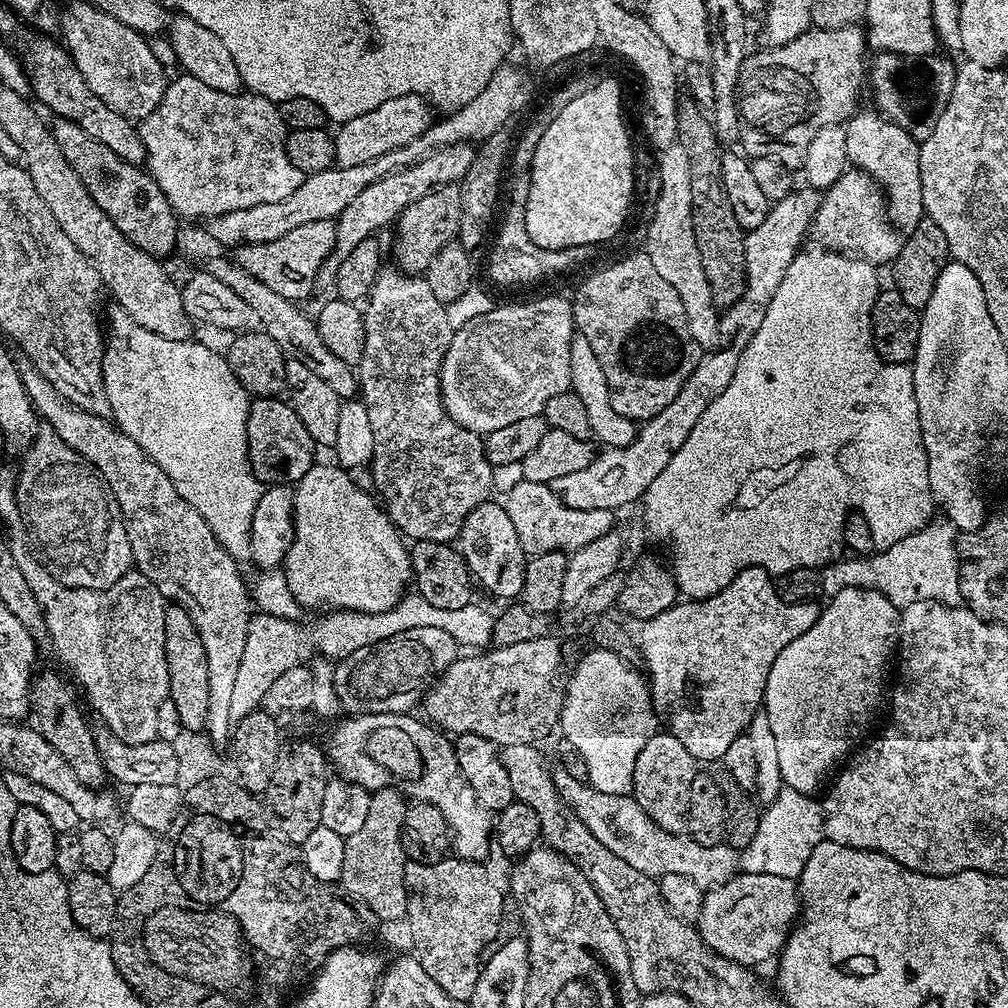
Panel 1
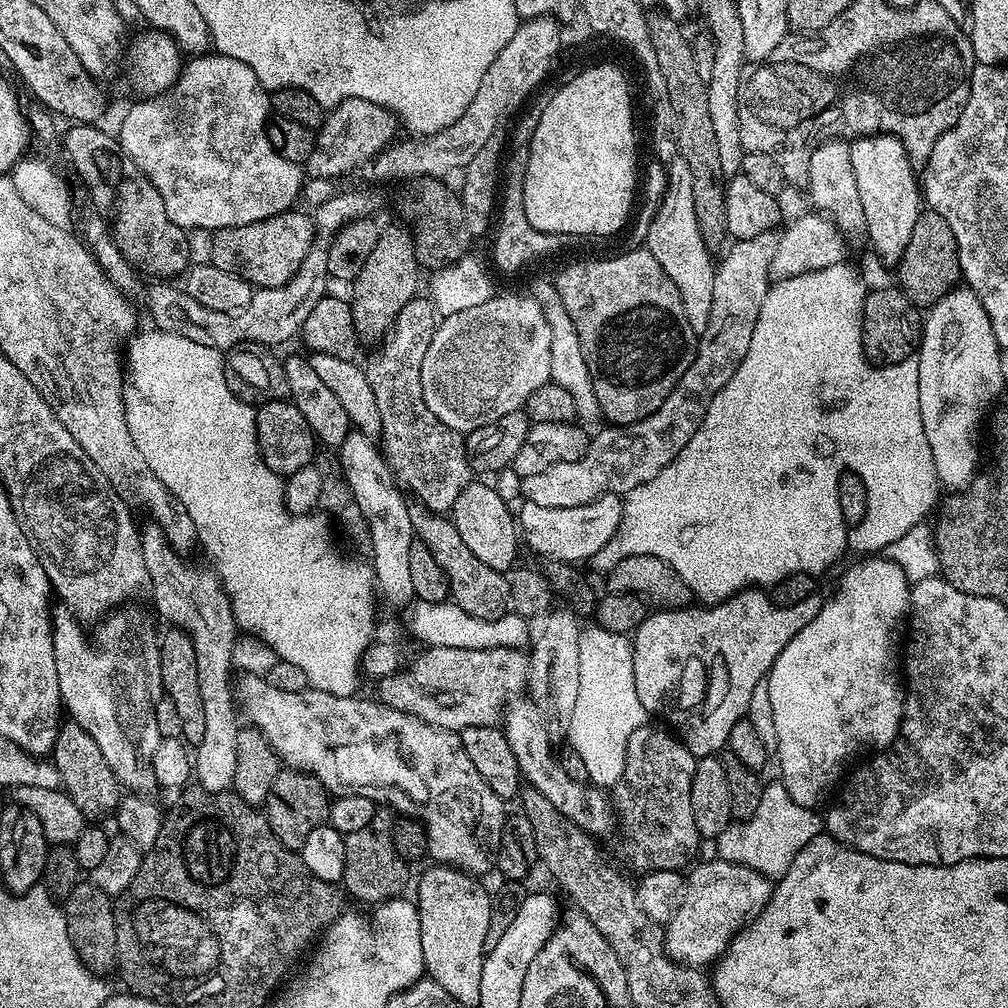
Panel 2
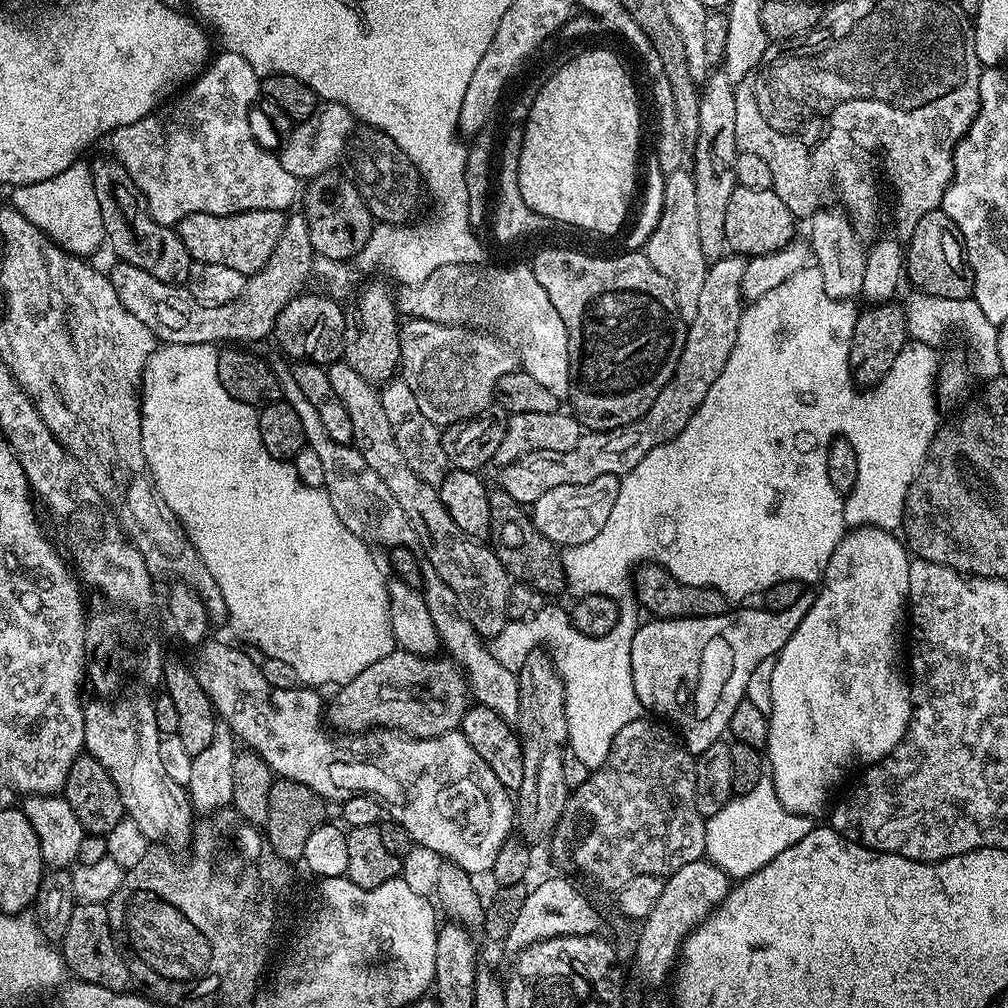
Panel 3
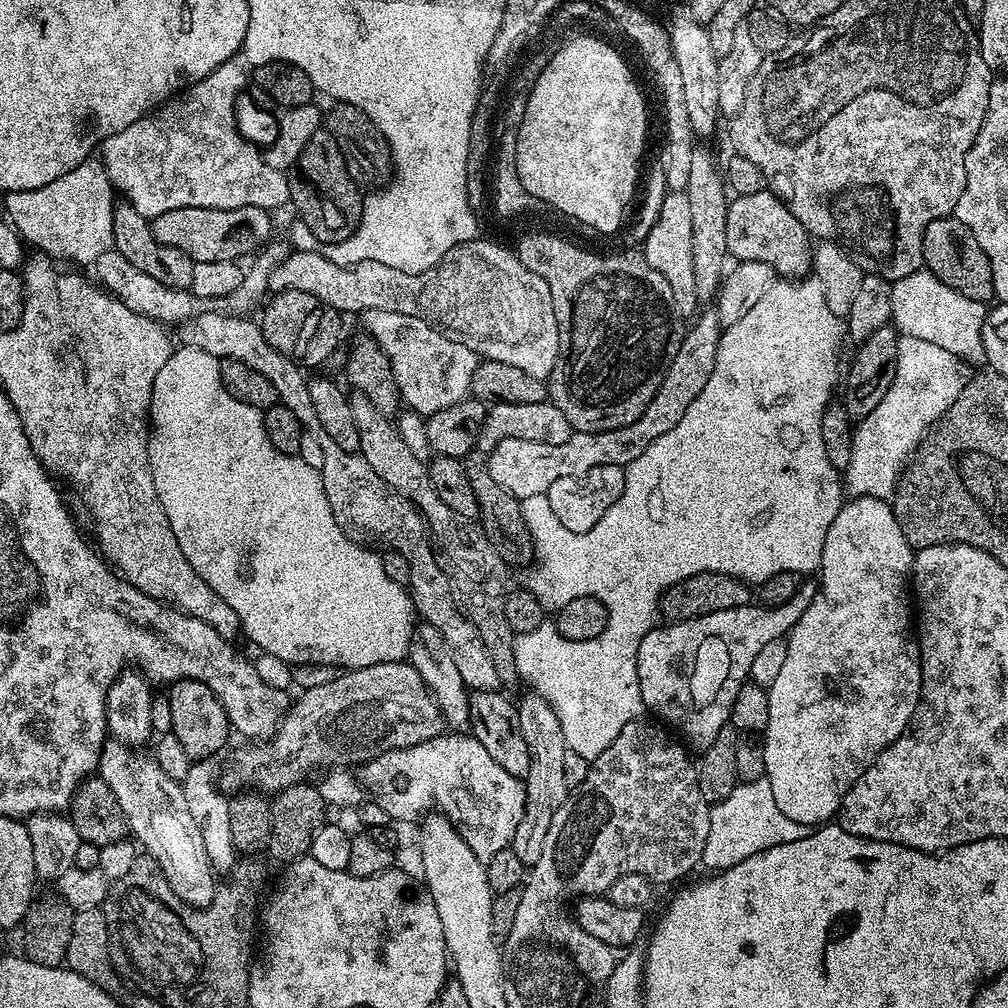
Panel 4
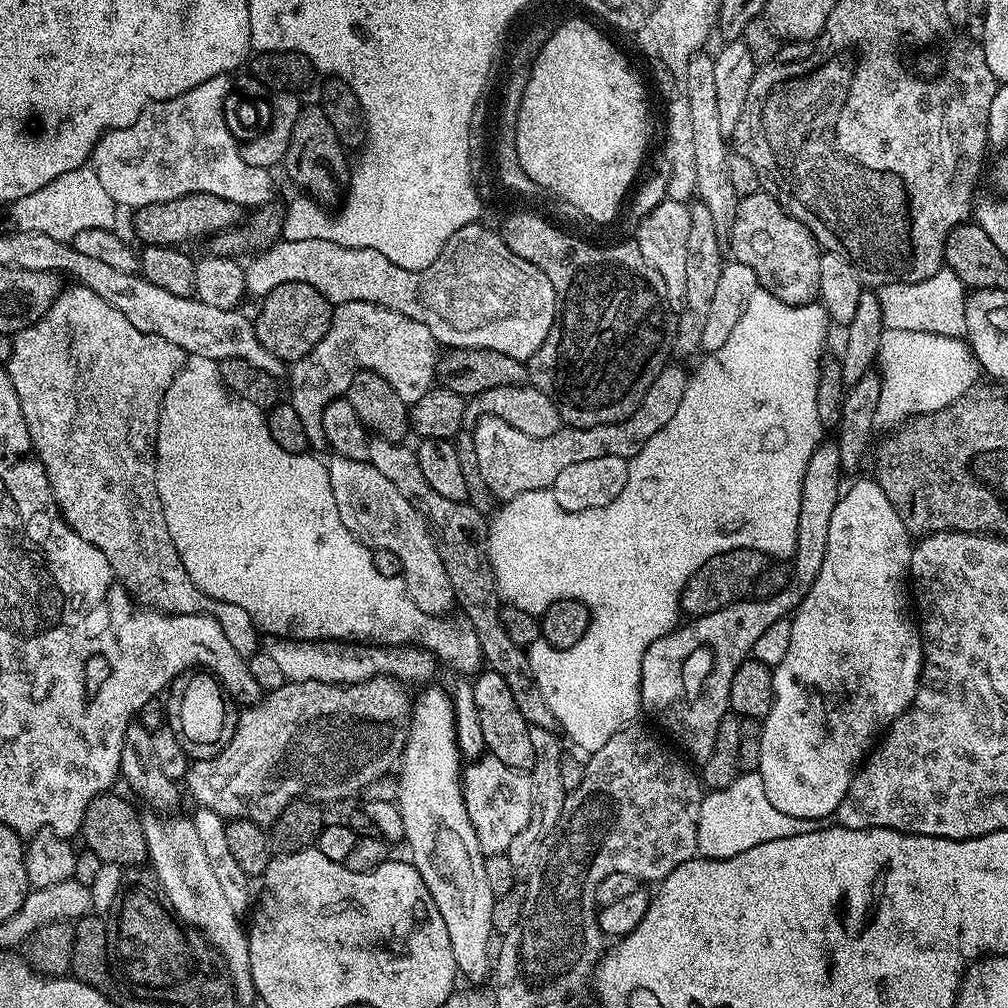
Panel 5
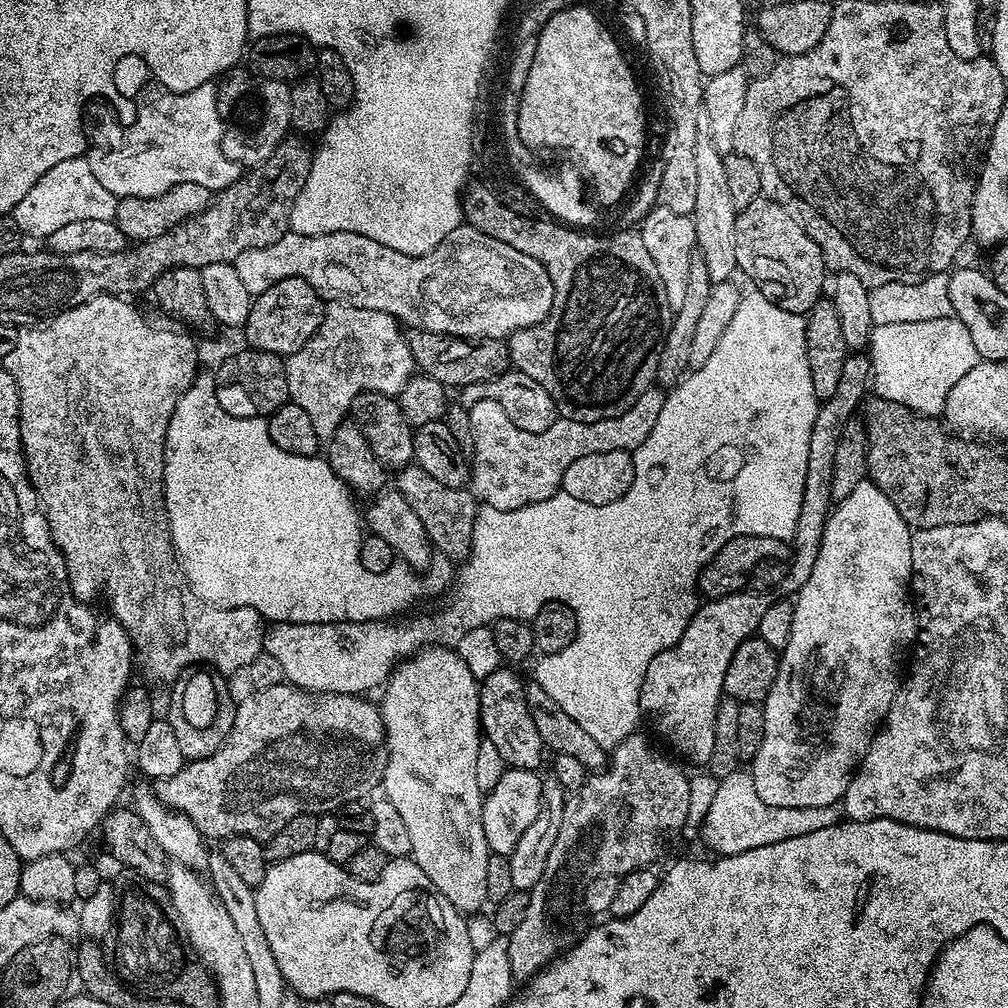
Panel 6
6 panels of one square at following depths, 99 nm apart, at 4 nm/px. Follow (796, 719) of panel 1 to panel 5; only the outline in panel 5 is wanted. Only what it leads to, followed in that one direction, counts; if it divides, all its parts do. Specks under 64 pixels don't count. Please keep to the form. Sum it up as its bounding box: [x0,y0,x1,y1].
[758,479,924,821]

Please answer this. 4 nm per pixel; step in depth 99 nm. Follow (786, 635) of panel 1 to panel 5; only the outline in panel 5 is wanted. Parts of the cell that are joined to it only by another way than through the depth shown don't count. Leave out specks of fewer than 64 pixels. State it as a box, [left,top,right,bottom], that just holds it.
[640,442,842,762]

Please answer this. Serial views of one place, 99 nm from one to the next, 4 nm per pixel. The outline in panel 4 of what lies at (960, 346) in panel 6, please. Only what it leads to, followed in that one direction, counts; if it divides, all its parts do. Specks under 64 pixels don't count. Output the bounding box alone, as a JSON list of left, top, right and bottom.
[846,335,969,500]

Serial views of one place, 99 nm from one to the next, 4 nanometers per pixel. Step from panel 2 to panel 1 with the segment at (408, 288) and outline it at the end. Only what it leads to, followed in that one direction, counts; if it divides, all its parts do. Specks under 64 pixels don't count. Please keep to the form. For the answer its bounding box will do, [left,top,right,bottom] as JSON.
[394,183,463,274]

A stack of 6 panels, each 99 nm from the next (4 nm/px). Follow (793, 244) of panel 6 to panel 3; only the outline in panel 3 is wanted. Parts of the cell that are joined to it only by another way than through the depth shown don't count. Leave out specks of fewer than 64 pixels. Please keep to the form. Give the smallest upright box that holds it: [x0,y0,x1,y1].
[726,187,797,258]

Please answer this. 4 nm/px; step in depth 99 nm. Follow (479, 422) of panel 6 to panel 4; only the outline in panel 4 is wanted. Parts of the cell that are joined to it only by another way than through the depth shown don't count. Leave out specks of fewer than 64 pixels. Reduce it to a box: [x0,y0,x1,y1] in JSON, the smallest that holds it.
[487,311,722,498]

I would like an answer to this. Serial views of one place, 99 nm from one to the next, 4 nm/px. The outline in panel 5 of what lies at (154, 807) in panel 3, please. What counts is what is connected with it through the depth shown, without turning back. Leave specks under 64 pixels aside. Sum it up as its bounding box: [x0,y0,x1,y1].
[142,814,257,1006]

